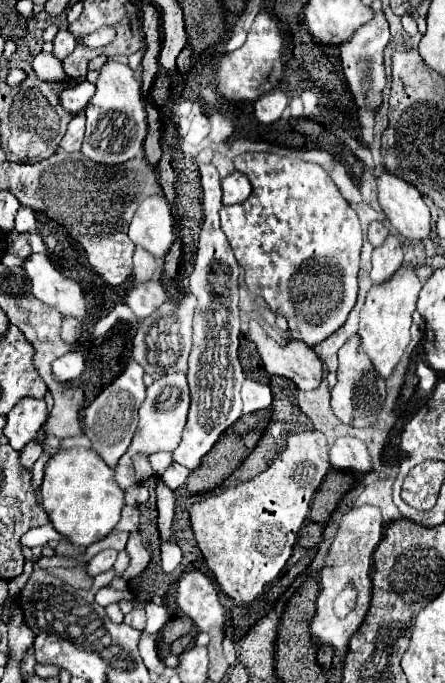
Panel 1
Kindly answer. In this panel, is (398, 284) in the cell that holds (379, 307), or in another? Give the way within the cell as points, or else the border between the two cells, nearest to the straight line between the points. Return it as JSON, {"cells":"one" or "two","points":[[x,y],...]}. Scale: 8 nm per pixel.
{"cells":"one","points":[[391,300]]}

